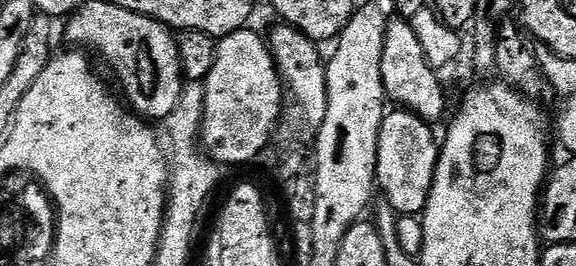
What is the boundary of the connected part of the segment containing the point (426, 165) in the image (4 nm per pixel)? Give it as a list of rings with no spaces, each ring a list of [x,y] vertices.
[[[394,109],[382,121],[378,134],[378,174],[380,195],[399,216],[417,216],[426,208],[434,164],[438,161],[439,144],[434,143],[431,124],[411,111]]]

